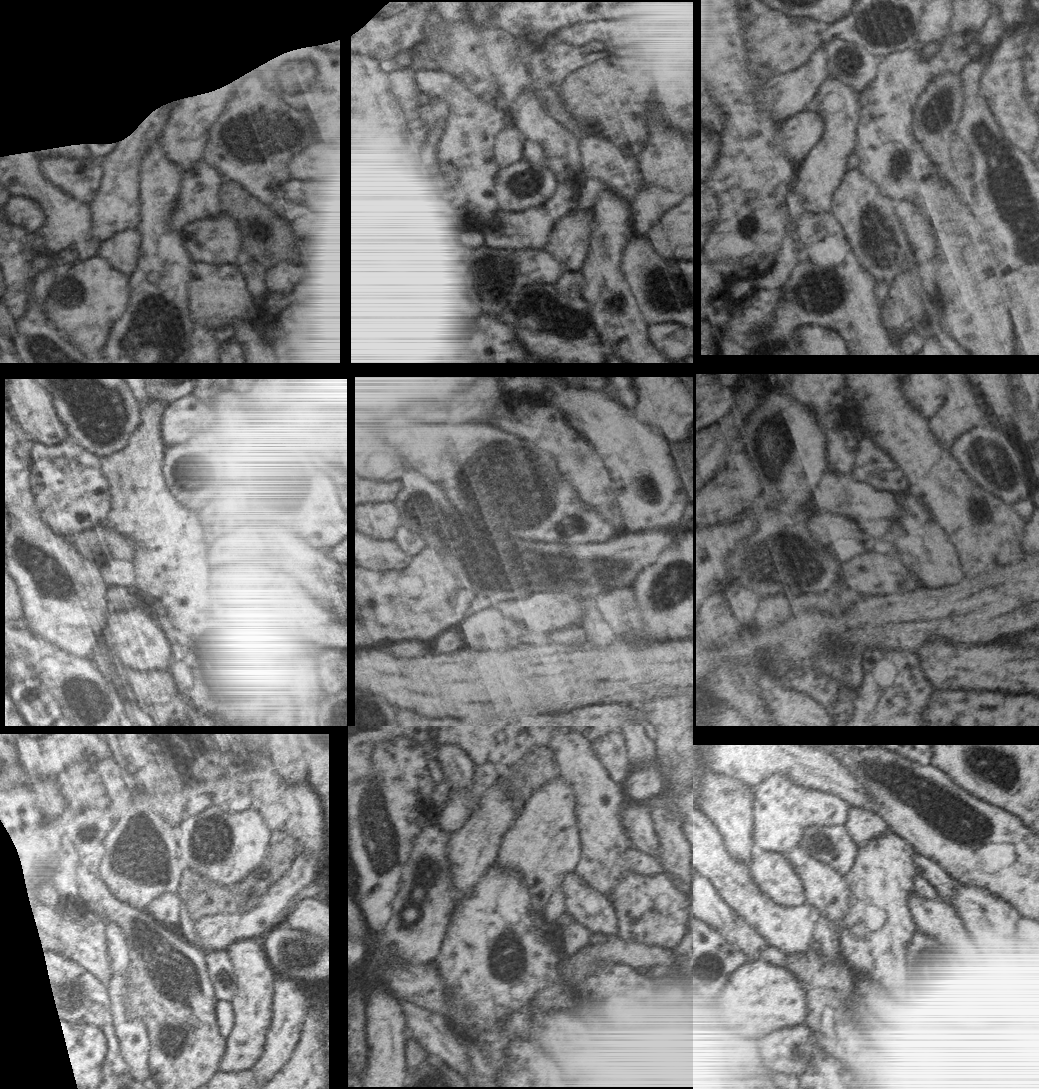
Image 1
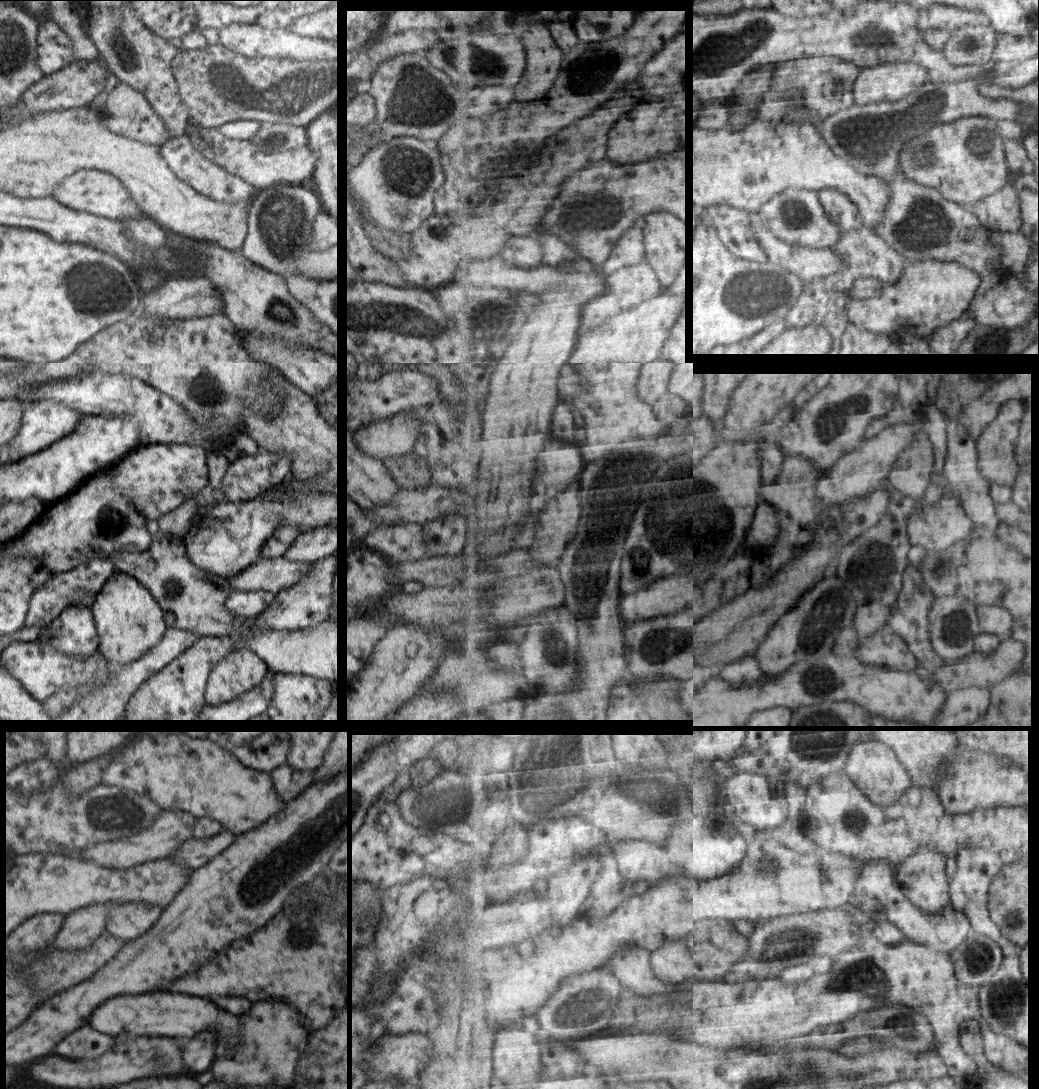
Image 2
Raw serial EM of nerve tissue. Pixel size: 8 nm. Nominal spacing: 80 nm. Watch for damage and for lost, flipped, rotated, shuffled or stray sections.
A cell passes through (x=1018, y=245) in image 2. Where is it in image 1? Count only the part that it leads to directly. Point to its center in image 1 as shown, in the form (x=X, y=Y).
(x=199, y=197)

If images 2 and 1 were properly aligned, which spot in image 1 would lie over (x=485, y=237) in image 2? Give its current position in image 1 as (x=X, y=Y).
(x=253, y=750)

